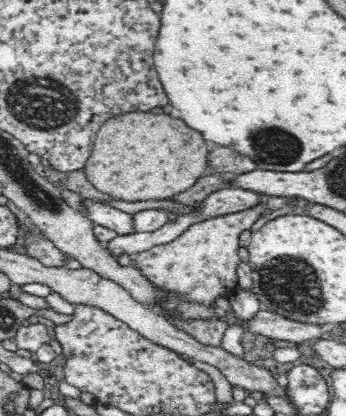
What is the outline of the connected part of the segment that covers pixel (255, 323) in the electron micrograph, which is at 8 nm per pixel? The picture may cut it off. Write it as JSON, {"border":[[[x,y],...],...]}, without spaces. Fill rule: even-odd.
{"border":[[[262,308],[259,313],[255,314],[255,317],[248,321],[246,330],[257,335],[271,337],[271,339],[301,343],[302,341],[321,338],[325,333],[323,326],[287,319]]]}

